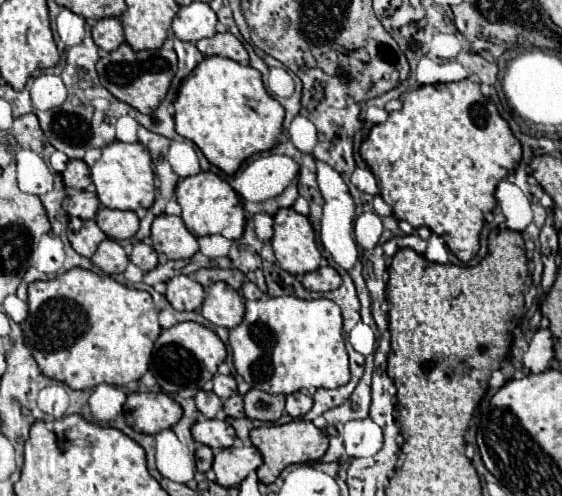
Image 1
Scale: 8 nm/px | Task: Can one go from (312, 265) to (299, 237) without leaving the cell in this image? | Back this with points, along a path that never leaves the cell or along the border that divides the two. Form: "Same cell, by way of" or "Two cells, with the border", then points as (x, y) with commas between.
Same cell, by way of (302, 251)

